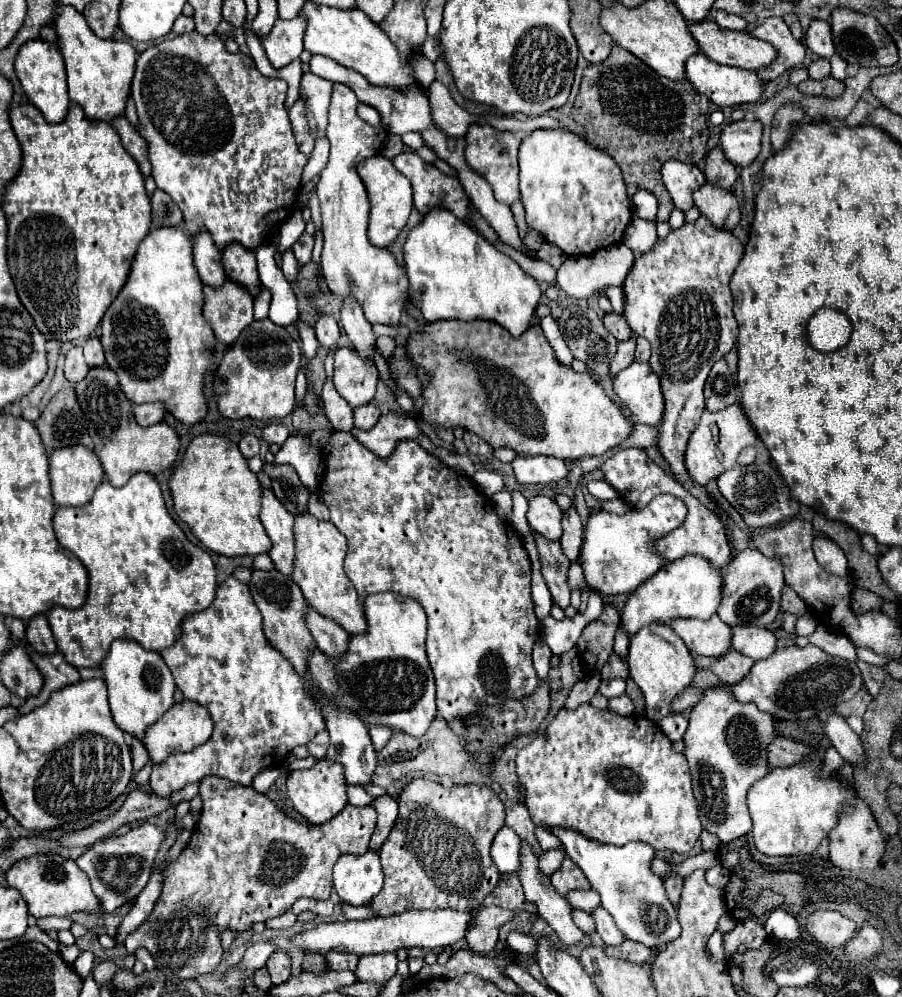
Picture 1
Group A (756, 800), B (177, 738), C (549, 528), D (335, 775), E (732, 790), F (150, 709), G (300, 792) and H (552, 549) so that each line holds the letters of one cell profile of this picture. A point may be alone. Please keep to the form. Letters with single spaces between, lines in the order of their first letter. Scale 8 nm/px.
A
B
C
D G
E
F
H

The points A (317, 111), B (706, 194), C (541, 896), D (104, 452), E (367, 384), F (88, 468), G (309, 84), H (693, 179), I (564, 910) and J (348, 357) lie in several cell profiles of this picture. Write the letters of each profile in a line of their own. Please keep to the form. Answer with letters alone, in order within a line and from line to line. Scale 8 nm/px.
A G
B
C I
D
E J
F
H

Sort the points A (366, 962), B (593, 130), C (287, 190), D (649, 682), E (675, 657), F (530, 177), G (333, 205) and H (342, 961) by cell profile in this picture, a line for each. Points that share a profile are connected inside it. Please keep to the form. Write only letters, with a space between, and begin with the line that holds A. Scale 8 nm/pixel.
A
B
C
D E
F
G
H

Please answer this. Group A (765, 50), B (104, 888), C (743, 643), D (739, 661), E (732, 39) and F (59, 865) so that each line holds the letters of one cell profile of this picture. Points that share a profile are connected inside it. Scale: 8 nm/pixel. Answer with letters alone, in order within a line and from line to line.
A E
B
C
D
F

